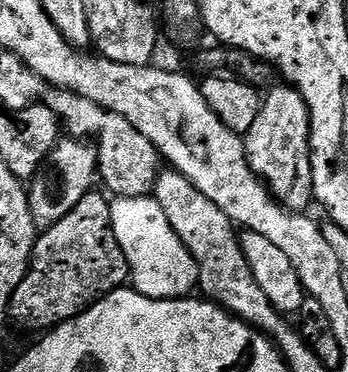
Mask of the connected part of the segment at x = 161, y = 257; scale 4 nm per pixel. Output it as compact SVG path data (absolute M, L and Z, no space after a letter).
M119 196L111 203L111 222L115 238L129 263L132 287L152 300L180 300L198 287L197 263L183 246L179 234L171 230L167 214L148 196Z

